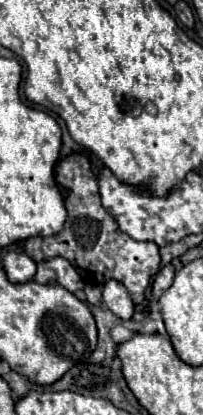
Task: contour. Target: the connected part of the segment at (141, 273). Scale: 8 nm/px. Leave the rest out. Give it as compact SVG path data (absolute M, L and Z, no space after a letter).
M70 154L62 158L56 168L56 180L64 188L64 196L66 196L66 208L68 208L66 224L58 234L52 234L48 238L36 236L26 240L24 252L36 264L46 258L62 256L80 272L80 276L86 282L92 284L104 284L110 278L114 278L126 286L134 304L142 304L146 298L144 292L150 286L152 276L160 268L158 246L154 242L136 242L120 232L114 218L110 218L110 214L100 204L98 182L92 176L90 162L84 154Z

